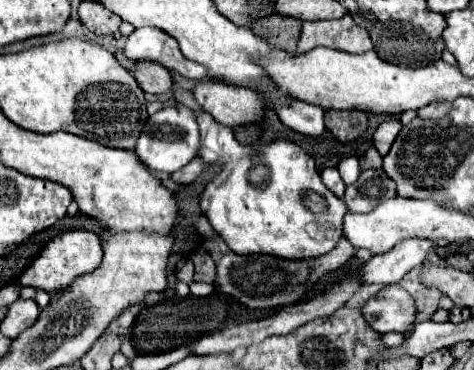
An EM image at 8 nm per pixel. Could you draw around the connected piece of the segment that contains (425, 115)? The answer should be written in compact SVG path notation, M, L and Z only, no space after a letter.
M429 103L417 111L419 119L441 119L449 113L451 105L449 103Z

